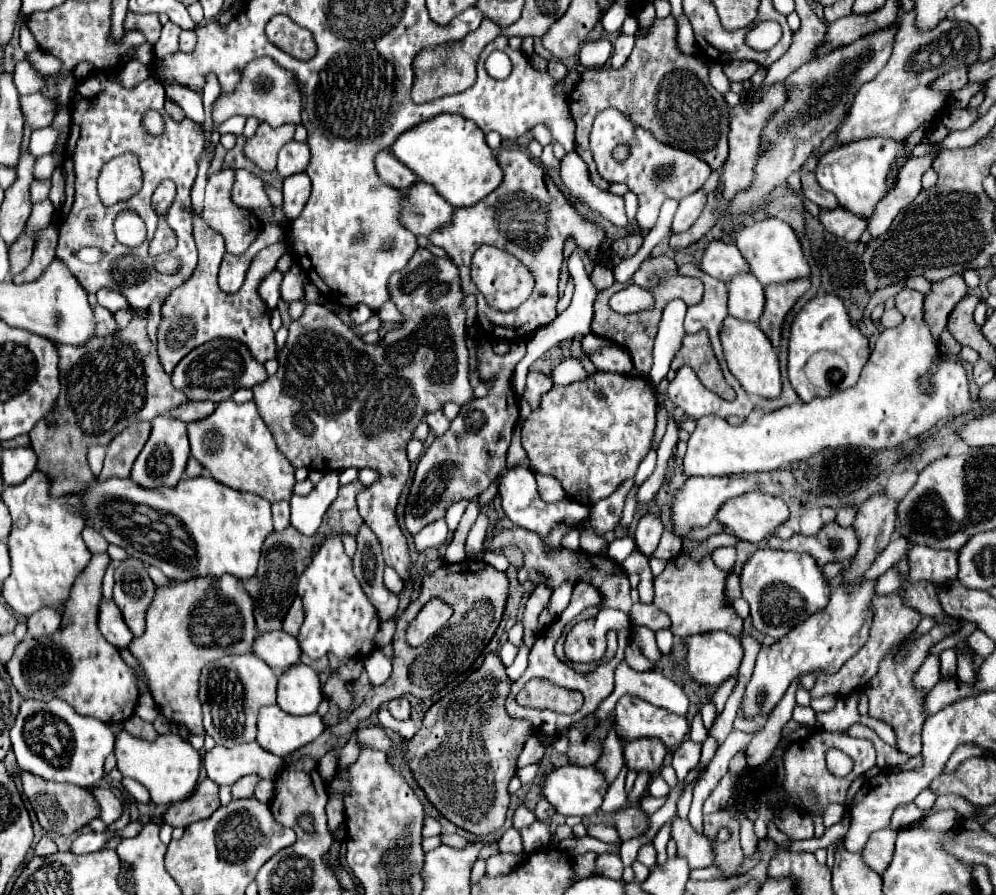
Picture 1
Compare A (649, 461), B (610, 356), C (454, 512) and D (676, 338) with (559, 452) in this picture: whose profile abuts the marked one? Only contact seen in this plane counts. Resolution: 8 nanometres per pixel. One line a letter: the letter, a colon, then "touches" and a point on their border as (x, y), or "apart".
A: touches (640, 462)
B: touches (613, 371)
C: apart
D: touches (650, 381)

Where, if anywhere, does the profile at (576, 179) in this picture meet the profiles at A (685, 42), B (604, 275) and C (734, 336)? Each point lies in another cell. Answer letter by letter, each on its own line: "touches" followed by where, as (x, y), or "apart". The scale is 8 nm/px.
A: apart
B: apart
C: apart

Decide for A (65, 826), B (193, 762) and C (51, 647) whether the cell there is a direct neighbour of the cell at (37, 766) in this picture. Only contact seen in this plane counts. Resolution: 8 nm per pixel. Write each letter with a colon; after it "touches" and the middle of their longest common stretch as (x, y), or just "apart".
A: touches (52, 780)
B: touches (115, 743)
C: touches (71, 706)

